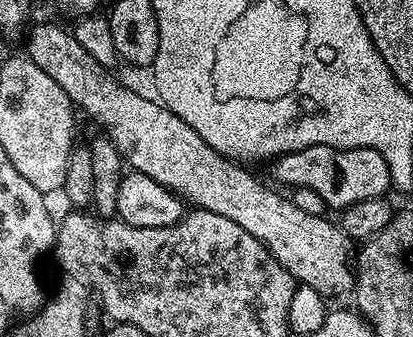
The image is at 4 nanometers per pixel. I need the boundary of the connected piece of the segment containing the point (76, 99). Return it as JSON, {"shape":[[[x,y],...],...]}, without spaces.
{"shape":[[[50,21],[36,25],[25,38],[25,56],[64,87],[64,95],[68,95],[73,105],[102,125],[101,132],[110,137],[123,162],[133,172],[156,179],[156,183],[171,189],[183,202],[192,201],[198,209],[207,209],[224,215],[224,219],[232,219],[232,223],[240,223],[248,235],[265,243],[266,250],[294,276],[298,285],[312,287],[312,291],[327,299],[351,292],[355,275],[352,249],[350,253],[352,238],[337,220],[300,211],[289,196],[281,197],[277,188],[269,189],[260,178],[253,177],[245,164],[208,147],[180,115],[128,90],[107,66],[96,63],[96,59],[76,43],[69,28],[61,29]]]}

